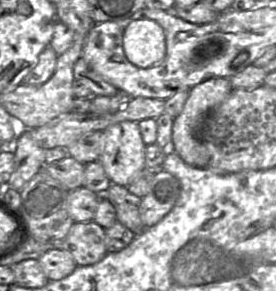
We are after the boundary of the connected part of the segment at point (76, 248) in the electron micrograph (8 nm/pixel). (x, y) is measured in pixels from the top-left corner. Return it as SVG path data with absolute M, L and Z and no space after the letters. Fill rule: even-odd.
M94 221L75 222L60 246L73 256L77 266L95 264L107 254L105 230Z

